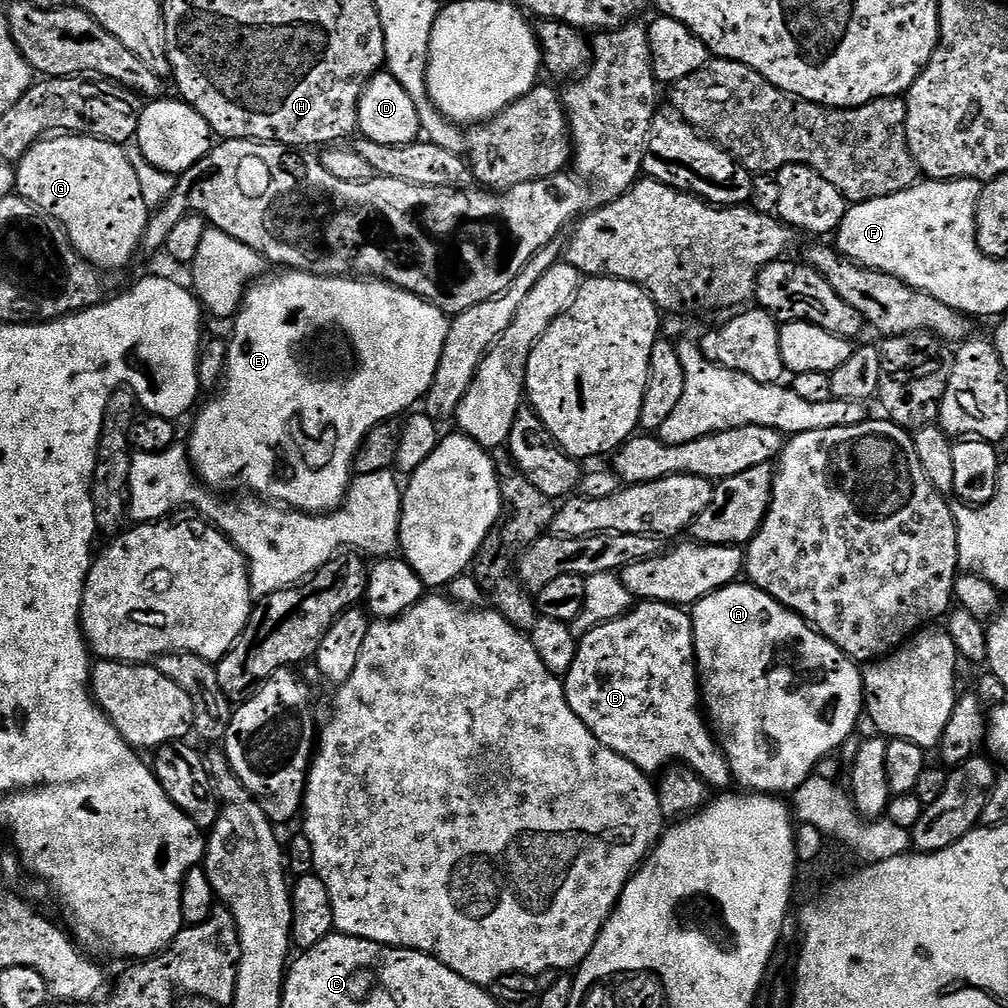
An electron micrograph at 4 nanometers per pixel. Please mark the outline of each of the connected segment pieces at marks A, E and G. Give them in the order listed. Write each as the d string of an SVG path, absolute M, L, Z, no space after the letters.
M737 582L734 584L728 584L725 588L719 588L716 592L710 593L708 596L702 597L701 600L696 601L695 604L691 605L690 615L692 618L692 629L694 630L694 646L696 647L696 666L698 669L698 675L700 677L700 690L702 693L702 704L706 709L706 719L720 745L724 750L724 757L728 759L728 764L732 768L733 777L737 781L741 780L743 787L748 790L753 790L758 794L792 794L797 788L802 787L803 783L807 779L811 778L813 773L817 771L820 760L826 758L827 756L833 755L837 750L843 749L845 745L853 739L852 731L856 728L856 723L859 722L860 716L862 720L862 713L866 708L866 697L864 695L864 673L862 671L861 665L857 661L851 660L848 655L842 650L838 650L838 646L834 646L834 642L830 642L821 633L816 631L811 624L807 624L797 612L792 612L786 606L779 604L775 598L769 594L769 592L763 592L760 588L757 588L755 584L751 582Z
M284 270L279 274L281 276L265 275L245 294L244 303L240 305L231 325L232 340L227 341L228 367L222 380L222 391L213 395L209 399L213 400L204 409L201 407L195 413L197 416L192 424L192 437L186 440L186 447L199 479L213 490L243 490L301 512L323 514L343 504L344 495L354 479L352 460L368 431L384 420L399 417L399 412L407 413L415 409L423 401L424 395L430 390L430 382L434 382L434 370L438 370L438 358L442 358L442 346L446 342L450 320L445 312L418 298L413 292L395 288L393 284L385 284L382 280L316 276L312 272L295 270Z
M53 134L39 140L15 165L15 195L30 201L36 210L53 216L61 224L73 247L95 268L124 268L141 251L150 211L142 200L141 187L134 166L119 144L96 136Z

